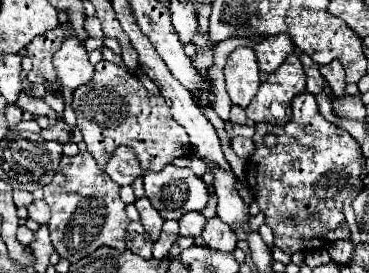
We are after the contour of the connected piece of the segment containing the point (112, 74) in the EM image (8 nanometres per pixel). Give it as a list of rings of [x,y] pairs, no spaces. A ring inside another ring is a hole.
[[[101,60],[95,66],[91,82],[73,92],[71,106],[77,116],[77,128],[87,144],[87,152],[97,160],[101,170],[105,170],[111,152],[121,144],[131,146],[141,168],[153,172],[159,172],[179,156],[191,154],[187,132],[183,132],[183,128],[179,128],[179,124],[173,120],[163,96],[149,94],[137,76],[121,66],[115,66],[113,62]]]

